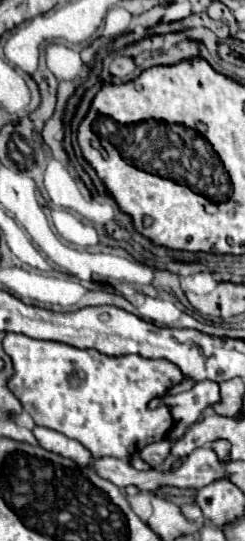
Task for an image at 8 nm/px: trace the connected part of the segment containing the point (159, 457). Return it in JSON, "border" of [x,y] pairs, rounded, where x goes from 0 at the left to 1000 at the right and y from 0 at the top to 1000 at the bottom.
{"border":[[[665,811],[665,815],[649,815],[649,819],[600,823],[567,841],[576,841],[576,848],[600,852],[616,863],[649,863],[649,860],[673,852],[673,845],[690,841],[690,830],[698,830],[698,819],[690,819],[682,811]]]}

